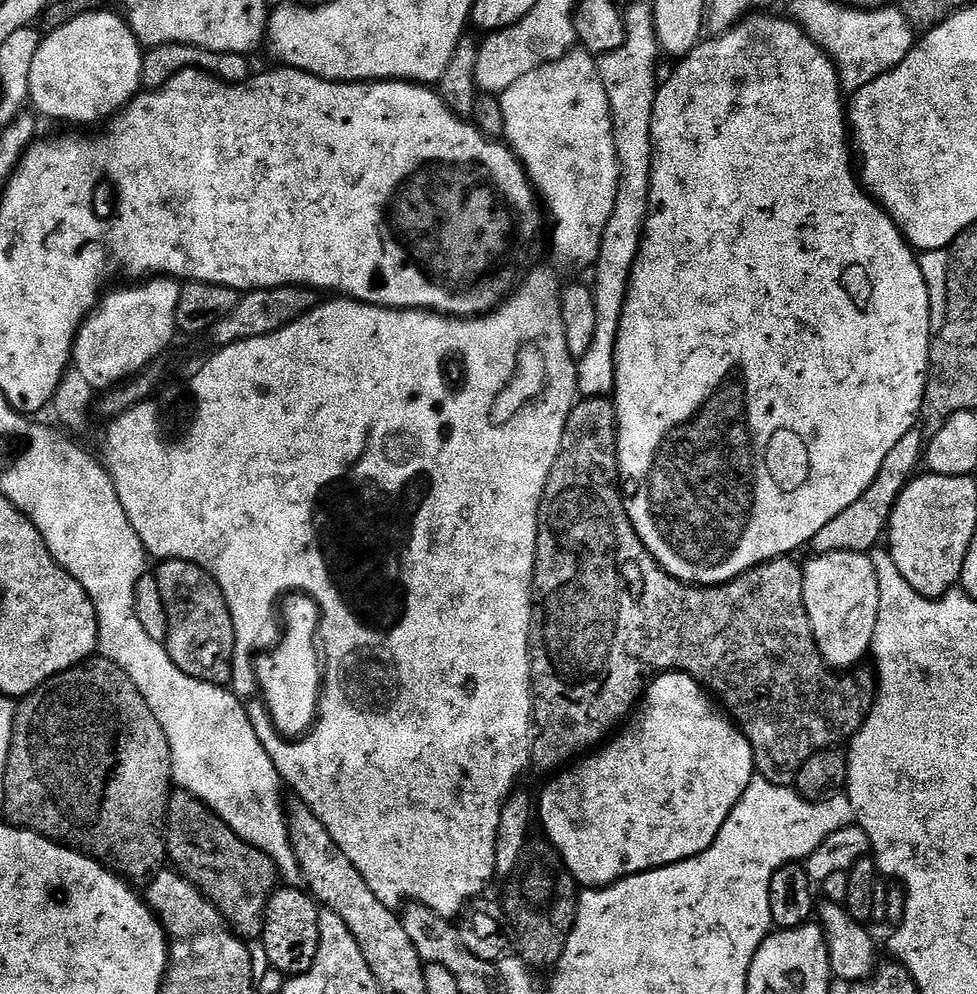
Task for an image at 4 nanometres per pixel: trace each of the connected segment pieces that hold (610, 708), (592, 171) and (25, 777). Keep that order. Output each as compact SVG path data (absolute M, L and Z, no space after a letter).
M602 396L592 399L577 399L575 406L572 407L570 414L566 418L566 430L562 438L560 453L554 462L554 470L550 470L548 475L546 490L544 491L544 497L540 503L540 513L538 514L536 576L532 579L534 607L532 609L532 634L530 637L532 719L534 721L534 739L532 740L530 753L531 767L533 769L537 768L540 772L553 771L552 773L555 773L557 770L563 769L569 762L575 761L581 754L595 749L613 731L611 728L616 723L619 725L621 722L627 721L630 713L637 707L638 701L644 695L646 687L644 668L649 668L652 674L685 672L690 674L690 678L697 680L704 689L723 705L727 715L731 717L736 727L748 739L752 747L752 762L759 779L771 784L791 785L795 781L799 768L815 752L820 752L824 749L835 749L837 746L851 741L852 737L860 731L860 727L864 725L864 718L870 711L870 704L869 701L860 700L859 671L852 670L847 674L837 674L824 663L822 654L814 640L814 630L810 626L810 618L806 614L804 570L799 563L796 565L794 561L795 559L792 558L767 560L765 564L754 566L749 572L744 572L738 578L734 578L725 584L693 586L684 584L678 578L671 576L648 553L646 546L638 538L638 534L624 509L624 497L618 487L615 403L611 399Z
M573 50L567 52L560 60L556 60L552 64L543 64L538 70L534 70L530 74L526 74L526 78L522 78L518 82L514 82L514 86L510 86L505 92L499 93L498 99L502 106L502 118L504 119L504 135L512 153L520 160L520 165L527 172L529 180L532 182L533 188L537 193L543 194L542 200L552 211L552 252L560 260L565 260L568 264L588 264L595 265L598 258L598 250L602 242L602 234L606 230L606 222L610 218L610 214L614 210L614 198L618 190L618 182L620 181L620 167L616 161L616 147L614 146L614 134L612 133L612 115L610 114L610 102L606 98L606 90L602 86L602 78L598 67L597 57L591 52L583 50Z
M93 658L83 664L50 678L41 688L37 688L30 696L23 697L15 709L13 734L10 742L9 762L5 766L5 806L3 815L20 816L20 824L31 826L40 836L60 844L64 848L73 848L91 860L99 860L101 864L129 881L147 882L161 871L166 864L166 817L169 813L170 789L174 781L170 775L168 743L164 731L154 718L150 706L142 698L138 686L114 662L103 658Z

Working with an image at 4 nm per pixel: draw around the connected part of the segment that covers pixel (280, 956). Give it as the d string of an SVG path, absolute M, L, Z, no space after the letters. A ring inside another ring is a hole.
M277 887L268 898L264 911L264 956L272 968L285 972L285 977L301 976L310 968L316 957L320 940L320 914L322 908L307 891Z

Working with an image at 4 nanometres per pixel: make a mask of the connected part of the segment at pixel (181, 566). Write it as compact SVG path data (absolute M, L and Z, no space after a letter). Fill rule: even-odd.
M161 560L155 566L158 594L162 594L162 606L166 606L168 619L166 647L174 666L178 666L182 674L207 684L231 685L236 645L234 622L218 582L194 562Z

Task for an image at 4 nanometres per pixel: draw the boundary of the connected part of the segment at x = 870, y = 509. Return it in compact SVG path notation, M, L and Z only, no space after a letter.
M923 431L907 432L894 445L894 450L890 450L890 454L886 454L886 462L882 462L882 470L878 470L878 478L874 478L870 490L866 490L866 494L862 494L862 498L858 498L858 502L847 507L842 514L838 514L838 517L834 518L833 522L828 522L815 535L812 543L813 549L817 553L836 551L871 553L872 549L881 543L882 537L889 527L896 500L902 495L909 481L913 479L915 468L921 467L925 447L926 437Z

